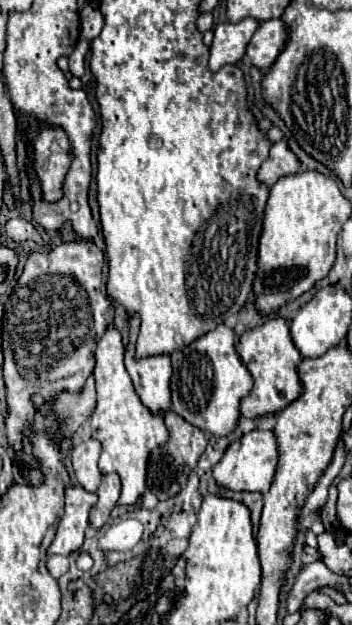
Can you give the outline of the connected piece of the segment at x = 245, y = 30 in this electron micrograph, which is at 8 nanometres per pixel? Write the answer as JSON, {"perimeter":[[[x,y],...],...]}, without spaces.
{"perimeter":[[[243,19],[239,23],[219,23],[215,27],[215,37],[211,43],[211,57],[209,57],[209,69],[215,73],[227,63],[237,63],[243,59],[247,43],[251,41],[253,33],[257,31],[259,21],[257,19]]]}

